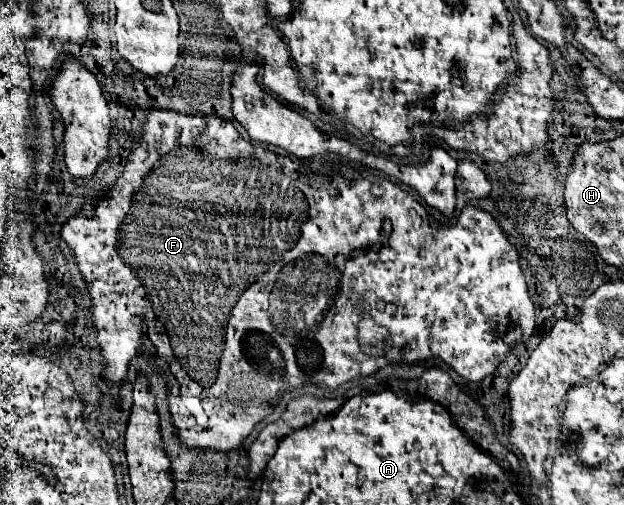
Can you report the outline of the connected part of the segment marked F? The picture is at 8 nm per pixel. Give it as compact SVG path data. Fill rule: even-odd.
M152 109L148 115L148 121L144 123L144 129L142 129L142 143L126 159L124 175L106 191L104 199L98 203L98 207L94 209L94 213L90 217L86 217L82 213L72 217L64 225L62 237L74 251L76 263L82 271L82 277L88 285L88 291L92 297L92 303L94 303L92 319L94 319L94 325L98 327L98 343L102 347L104 363L106 363L106 379L110 381L110 391L114 393L114 399L118 399L118 395L116 395L118 385L126 379L130 359L136 357L136 353L138 353L138 343L142 337L140 320L142 319L148 325L148 337L156 345L158 355L164 361L168 361L172 375L178 377L180 391L176 397L170 397L170 411L172 411L174 427L178 429L182 443L186 443L188 447L198 447L198 449L204 449L204 447L220 449L220 451L238 449L240 443L250 435L252 427L258 421L262 421L266 415L270 415L270 401L276 399L278 393L288 393L294 387L310 385L310 383L320 385L322 389L334 389L340 383L346 383L356 377L366 377L366 375L378 371L382 367L382 363L384 365L390 361L400 363L403 361L402 347L406 347L406 345L410 345L412 353L415 353L415 355L410 355L410 361L440 357L458 375L462 375L470 381L478 381L478 379L494 373L498 363L506 357L510 345L508 345L508 339L502 339L502 337L514 327L514 323L519 321L521 327L525 327L522 335L530 335L530 331L534 329L534 305L528 295L528 287L526 287L526 281L524 281L524 275L522 275L522 269L518 263L518 251L514 245L508 243L508 239L504 237L502 229L498 227L498 223L492 219L490 213L486 213L474 205L466 205L462 209L460 217L456 219L456 223L450 225L448 219L444 219L438 211L424 207L412 195L408 195L406 191L402 191L398 185L394 185L388 179L382 179L368 171L352 171L348 177L342 173L328 173L328 175L320 173L316 167L312 167L312 163L282 157L282 155L276 155L274 151L252 145L250 141L240 137L240 133L234 129L234 125L230 121L226 121L218 115L212 115L212 113L184 117L184 115L178 115L176 111ZM388 221L390 221L390 237L388 237L388 241L384 241L380 245L378 239ZM338 255L346 257L344 265L338 267L340 271L334 267ZM364 319L372 319L376 325L380 325L388 331L388 335L392 339L392 348L388 353L364 353L362 345L360 345L360 349L358 349L360 359L354 359L352 355L348 355L344 351L344 345L350 343L350 337L346 339L344 333L354 329L358 335L358 323Z

